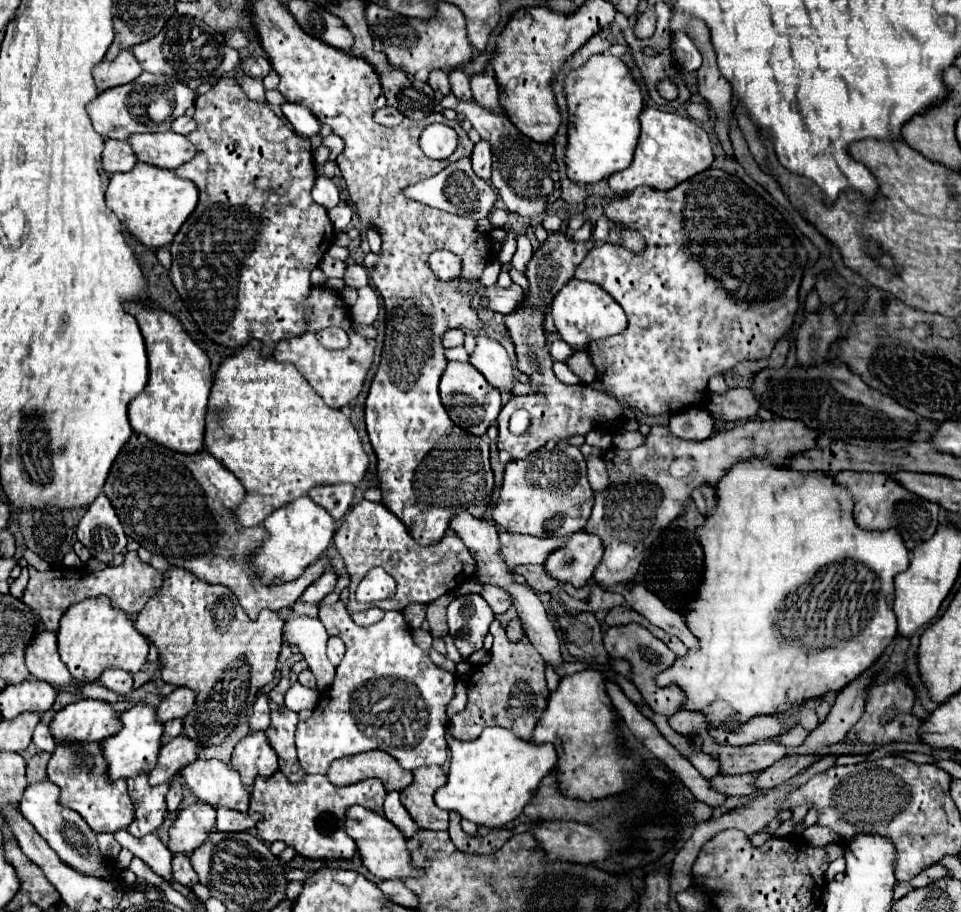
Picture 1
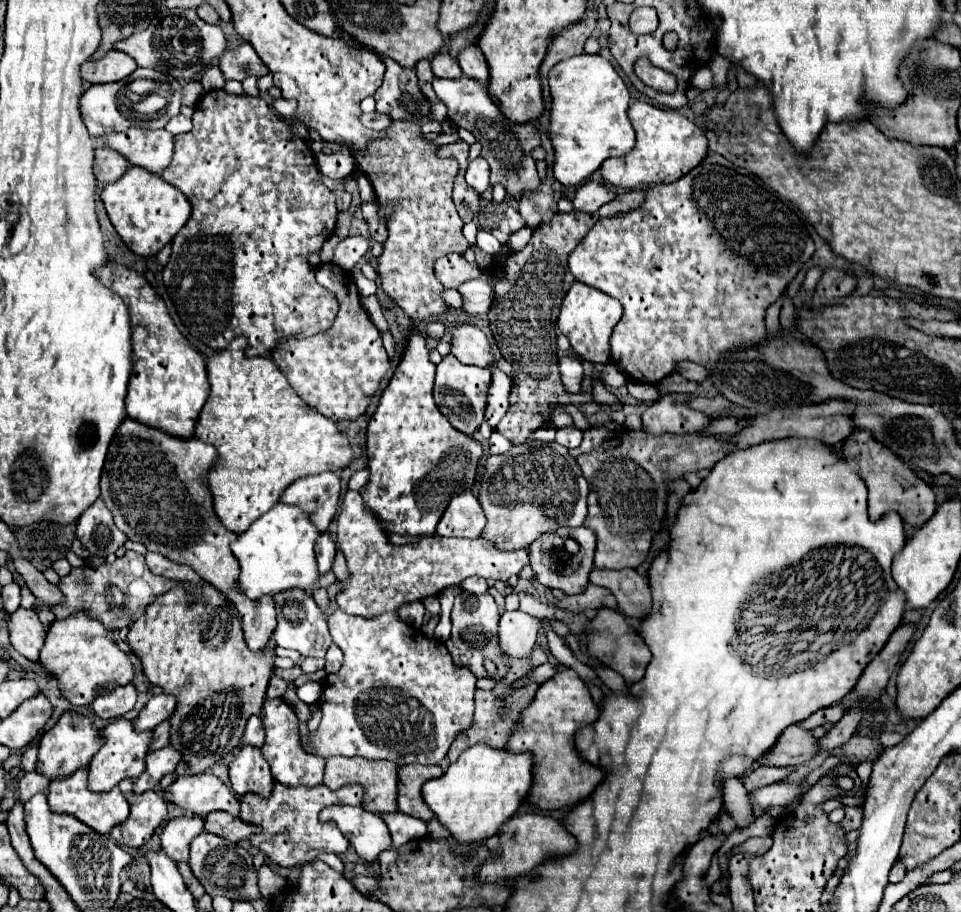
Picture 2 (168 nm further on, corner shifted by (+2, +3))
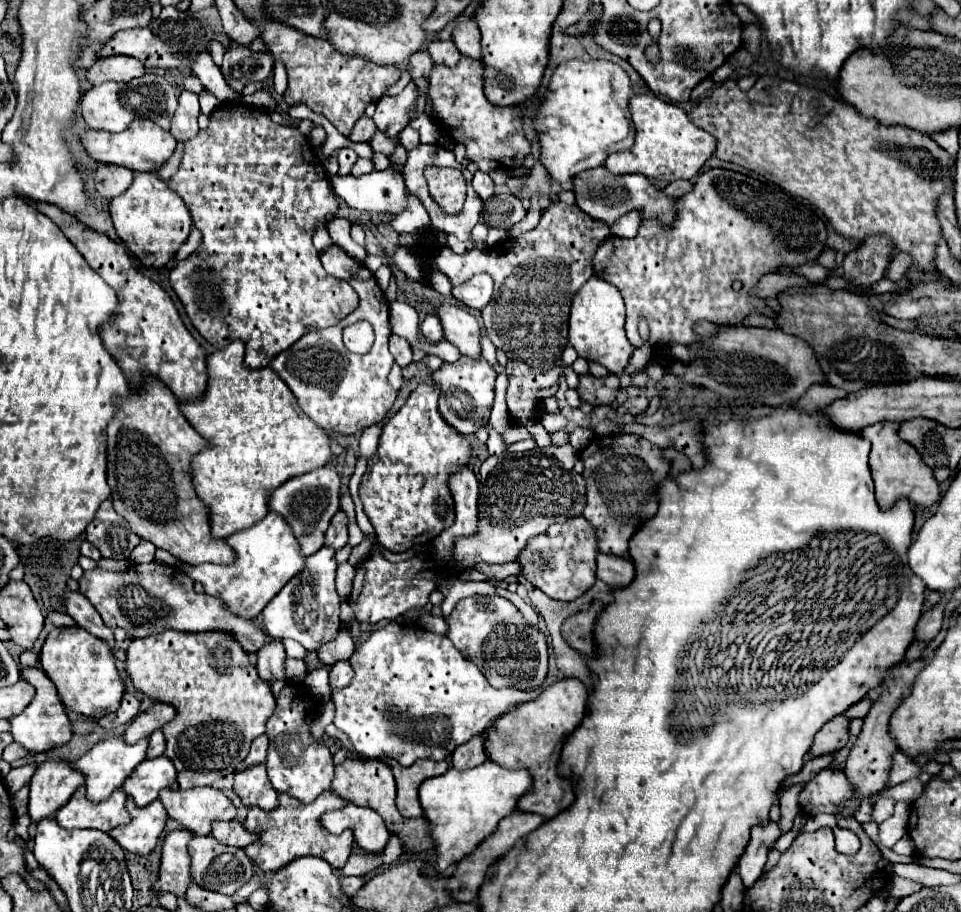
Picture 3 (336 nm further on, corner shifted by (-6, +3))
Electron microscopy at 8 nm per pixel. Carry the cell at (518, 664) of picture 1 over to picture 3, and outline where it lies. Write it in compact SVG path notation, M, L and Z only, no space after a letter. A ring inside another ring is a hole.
M494 720L486 726L486 730L484 730L482 734L474 736L470 742L458 746L458 748L452 752L452 764L454 764L454 768L466 770L466 768L470 768L470 766L478 766L478 764L482 764L484 760L488 760L484 742L486 742L486 734L488 734L488 728L490 728L490 726L494 726Z

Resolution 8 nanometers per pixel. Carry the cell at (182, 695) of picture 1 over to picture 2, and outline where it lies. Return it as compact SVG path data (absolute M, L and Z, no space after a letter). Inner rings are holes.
M158 694L158 696L152 696L146 706L140 710L138 718L134 720L134 728L138 732L142 730L154 730L160 722L168 720L172 716L176 708L176 698L168 696L168 694Z

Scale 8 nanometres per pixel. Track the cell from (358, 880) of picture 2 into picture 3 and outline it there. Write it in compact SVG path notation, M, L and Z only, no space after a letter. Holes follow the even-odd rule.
M340 876L340 886L346 896L354 896L364 886L364 878L362 876L348 876L348 878Z

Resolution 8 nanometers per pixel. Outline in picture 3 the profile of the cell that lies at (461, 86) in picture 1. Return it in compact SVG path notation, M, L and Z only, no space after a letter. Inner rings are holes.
M434 40L428 46L428 52L432 56L432 60L436 64L444 64L444 66L452 66L460 60L460 52L456 50L454 42L442 42L442 40Z

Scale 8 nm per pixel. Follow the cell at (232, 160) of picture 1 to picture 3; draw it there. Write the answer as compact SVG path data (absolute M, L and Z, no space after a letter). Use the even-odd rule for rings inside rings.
M220 104L212 116L210 116L210 124L206 130L200 130L200 134L192 140L184 142L184 152L180 158L180 166L176 170L176 174L168 180L168 186L172 190L176 190L180 194L180 198L186 202L186 206L190 208L192 214L192 222L194 226L202 232L202 242L198 246L196 252L192 252L186 260L180 260L172 272L170 272L170 284L174 288L174 292L178 294L178 298L182 300L186 314L192 322L192 326L216 348L226 348L232 340L240 338L246 344L246 358L244 364L248 368L264 368L272 362L272 358L276 354L280 354L282 350L290 348L298 338L302 338L304 334L312 332L312 330L322 330L322 328L330 328L336 326L342 318L346 318L350 312L356 310L358 306L358 294L352 290L352 286L348 282L336 280L330 274L326 274L326 270L320 264L320 254L312 244L312 236L318 224L324 224L328 220L334 218L334 214L338 212L338 200L336 194L332 192L330 180L326 178L326 170L322 166L322 162L318 160L316 150L312 148L312 144L308 142L308 138L298 130L298 128L286 128L286 126L278 126L272 122L268 112L256 110L252 106L240 106L240 104Z

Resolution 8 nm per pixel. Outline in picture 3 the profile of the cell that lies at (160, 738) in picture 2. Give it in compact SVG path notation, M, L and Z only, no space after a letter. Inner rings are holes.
M156 730L156 732L148 738L148 742L150 742L148 752L146 752L148 758L156 758L156 756L162 756L162 754L164 754L164 750L166 750L166 738L164 738L162 730Z

